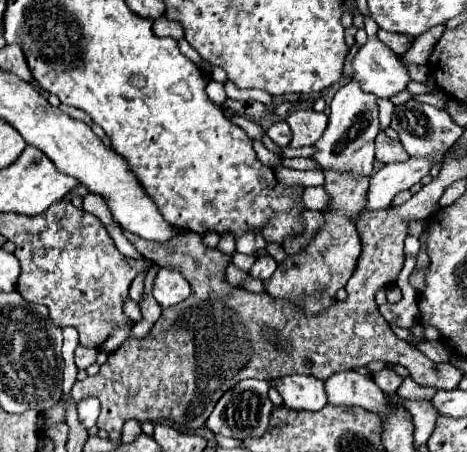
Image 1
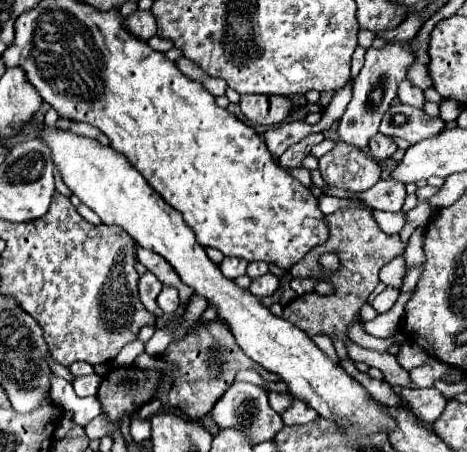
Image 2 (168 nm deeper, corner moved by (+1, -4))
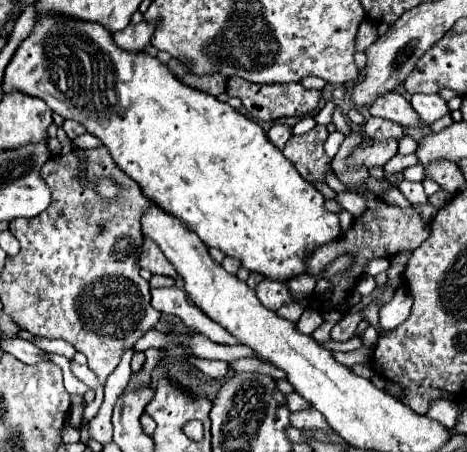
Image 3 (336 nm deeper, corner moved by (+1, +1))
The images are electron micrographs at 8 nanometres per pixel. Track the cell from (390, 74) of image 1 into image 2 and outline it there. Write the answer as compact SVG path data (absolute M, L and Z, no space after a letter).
M403 80L403 82L399 84L399 88L397 88L397 98L399 98L403 104L411 104L411 106L417 106L417 108L423 108L423 102L425 102L423 90L417 88L417 86L413 86L413 84L407 82L407 80Z

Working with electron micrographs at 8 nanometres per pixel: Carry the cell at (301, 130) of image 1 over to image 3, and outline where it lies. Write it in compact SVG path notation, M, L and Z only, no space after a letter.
M315 125L303 137L293 135L283 147L283 155L297 167L297 171L309 183L325 183L327 171L331 169L331 159L323 151L327 135L329 133L323 125Z

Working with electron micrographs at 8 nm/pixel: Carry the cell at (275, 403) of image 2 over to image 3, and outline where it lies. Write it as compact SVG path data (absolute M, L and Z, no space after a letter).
M299 393L287 395L287 403L289 403L289 409L291 409L291 411L303 411L303 409L309 409L309 407L311 407L311 405L307 403L307 399L303 399Z

